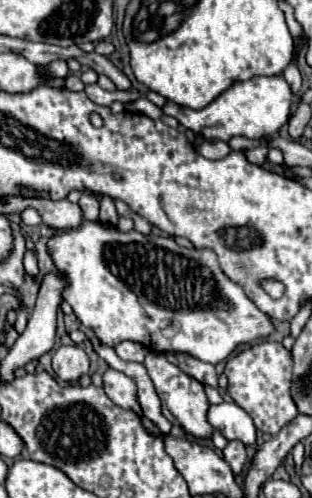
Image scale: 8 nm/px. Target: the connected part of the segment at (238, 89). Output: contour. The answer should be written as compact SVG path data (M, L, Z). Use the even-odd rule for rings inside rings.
M254 76L246 82L232 84L226 92L222 92L214 102L210 102L202 110L190 110L174 102L166 102L162 106L162 114L176 118L186 130L192 130L206 142L212 140L230 142L234 136L260 140L278 134L278 130L288 122L290 102L292 102L292 92L282 76Z

